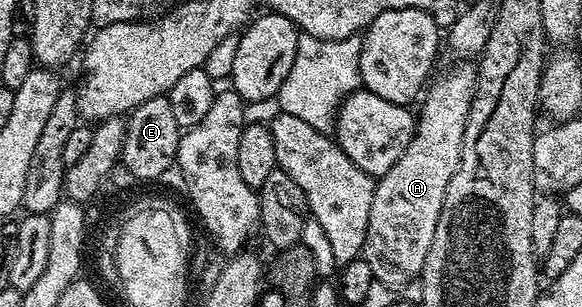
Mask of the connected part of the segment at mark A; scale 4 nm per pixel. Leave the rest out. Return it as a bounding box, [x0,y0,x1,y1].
[361,61,478,287]

